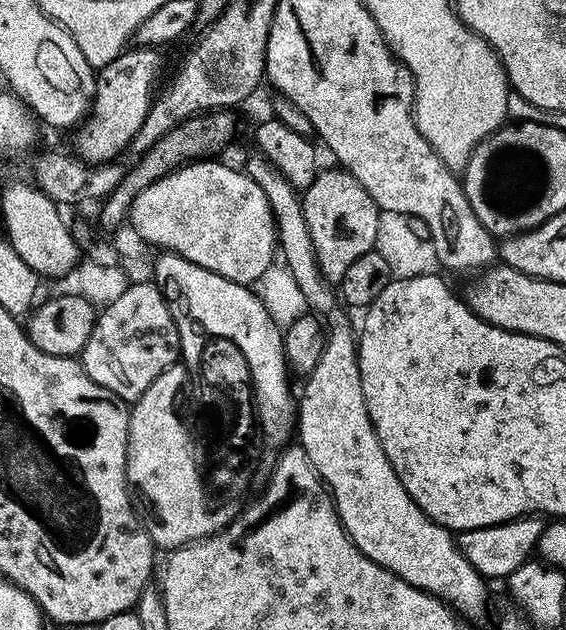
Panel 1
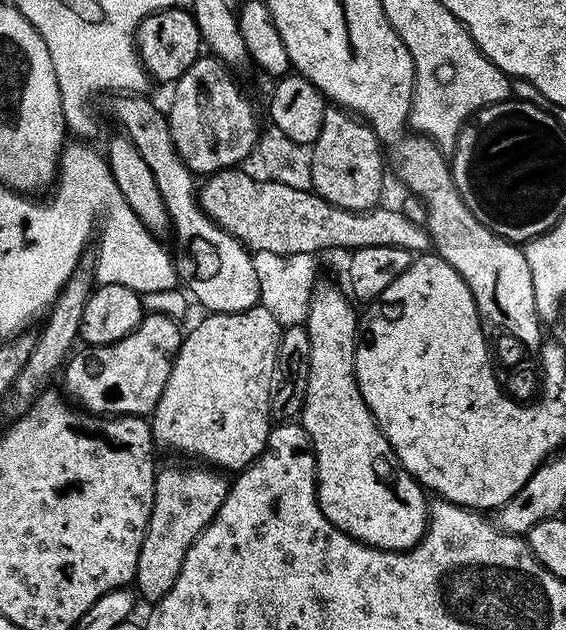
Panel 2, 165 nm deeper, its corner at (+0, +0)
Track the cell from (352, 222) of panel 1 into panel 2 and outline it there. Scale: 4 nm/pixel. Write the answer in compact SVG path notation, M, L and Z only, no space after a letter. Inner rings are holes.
M335 106L329 107L322 118L322 134L318 136L316 143L311 145L311 147L313 152L313 186L311 191L315 195L321 196L326 203L332 204L336 208L344 208L348 212L370 212L381 203L380 191L384 188L384 156L380 153L382 151L381 142L369 124Z

